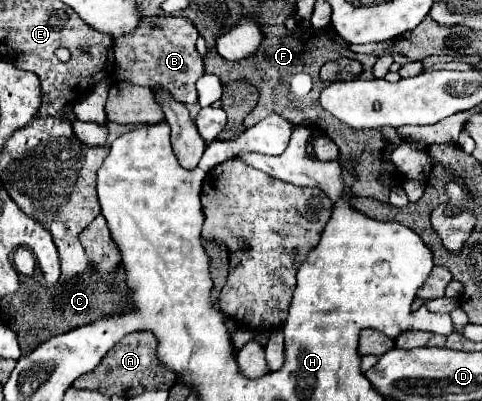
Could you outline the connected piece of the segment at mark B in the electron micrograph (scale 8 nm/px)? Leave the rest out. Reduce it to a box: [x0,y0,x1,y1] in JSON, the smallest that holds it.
[115,16,205,104]

